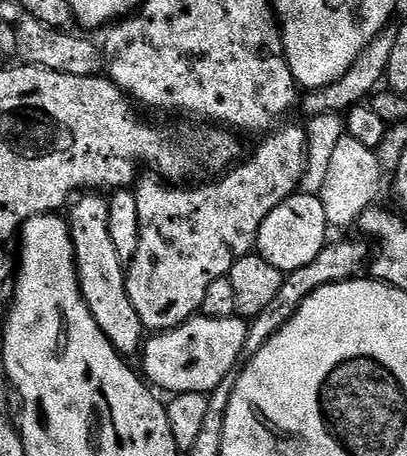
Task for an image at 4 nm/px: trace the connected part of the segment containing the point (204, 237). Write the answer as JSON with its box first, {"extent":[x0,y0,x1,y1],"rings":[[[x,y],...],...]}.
{"extent":[126,125,307,334],"rings":[[[288,125],[285,129],[270,134],[253,151],[248,162],[245,160],[227,170],[219,179],[213,180],[216,181],[213,185],[180,189],[184,187],[165,183],[156,175],[144,175],[137,180],[134,192],[138,199],[140,238],[134,259],[126,265],[126,291],[130,295],[130,303],[134,303],[149,334],[168,333],[200,313],[202,298],[206,296],[210,283],[214,283],[214,279],[227,277],[238,259],[249,256],[255,250],[256,236],[266,215],[270,215],[270,211],[274,211],[278,203],[282,203],[300,189],[307,154],[307,132],[301,126],[299,129],[296,125]]]}

